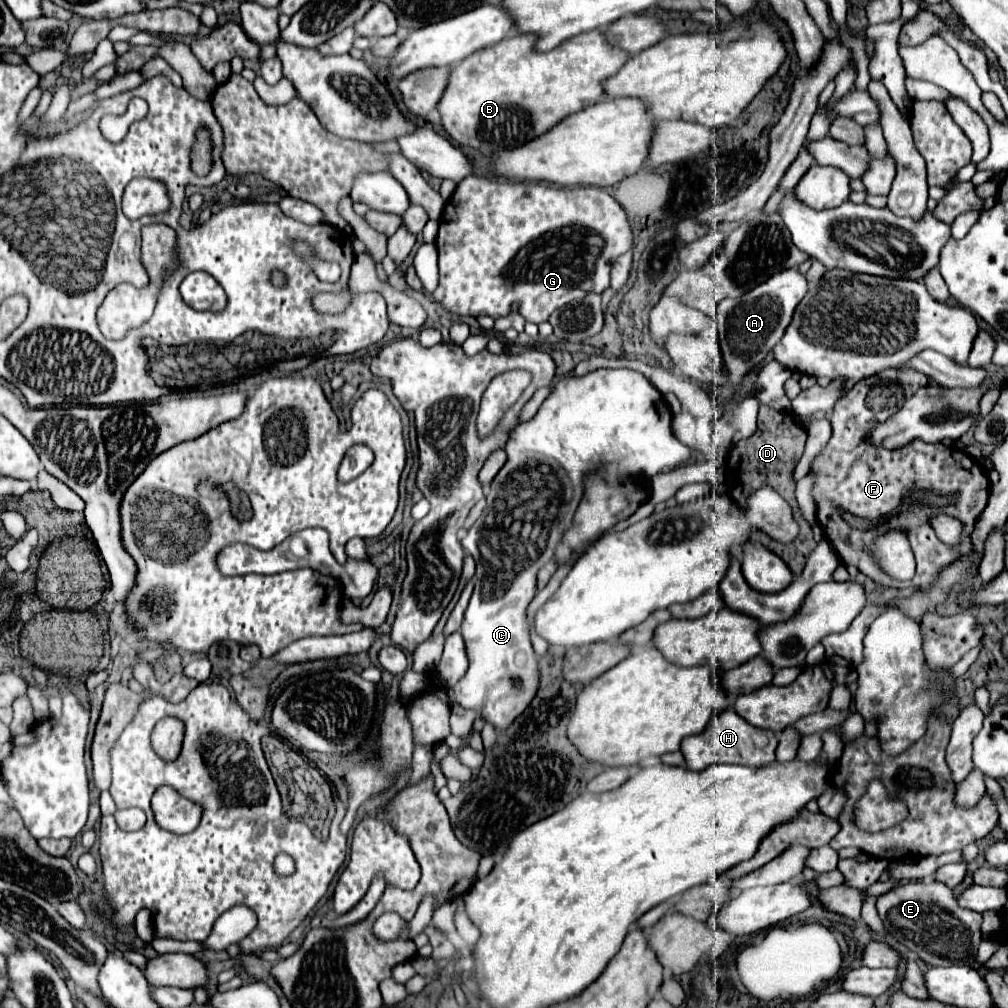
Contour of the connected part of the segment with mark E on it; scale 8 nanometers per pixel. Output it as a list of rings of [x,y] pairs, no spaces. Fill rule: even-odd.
[[[941,882],[899,884],[877,898],[877,912],[889,934],[909,952],[931,966],[977,966],[975,956],[981,940],[981,914],[961,908],[951,888]]]

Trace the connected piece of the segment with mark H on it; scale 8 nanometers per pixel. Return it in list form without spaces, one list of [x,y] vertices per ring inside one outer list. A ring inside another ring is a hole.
[[[725,708],[719,712],[711,724],[695,736],[687,736],[681,742],[681,752],[685,756],[689,770],[703,770],[711,764],[725,762],[725,764],[743,764],[743,766],[767,766],[775,760],[775,748],[777,738],[771,730],[755,730],[755,726],[747,726],[739,714],[733,712],[733,708]]]

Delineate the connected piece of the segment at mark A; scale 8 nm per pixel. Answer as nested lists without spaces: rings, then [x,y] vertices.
[[[781,270],[779,274],[773,274],[767,282],[759,284],[757,288],[749,290],[747,294],[741,296],[739,304],[737,298],[723,300],[717,312],[717,328],[719,328],[719,344],[723,350],[723,362],[729,370],[729,386],[723,386],[717,390],[719,400],[727,400],[743,374],[747,374],[753,366],[757,366],[767,352],[775,346],[775,342],[781,340],[785,334],[785,328],[791,322],[795,306],[801,302],[801,298],[807,294],[807,280],[805,276],[797,270]]]

